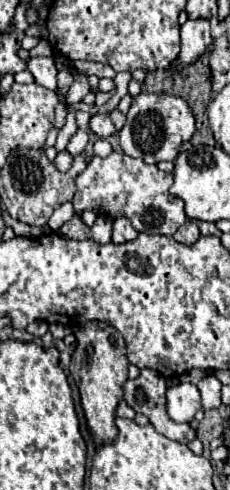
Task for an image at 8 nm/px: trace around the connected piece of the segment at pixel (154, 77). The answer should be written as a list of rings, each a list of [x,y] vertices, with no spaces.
[[[196,59],[194,63],[178,71],[166,69],[146,73],[142,87],[144,91],[152,91],[152,93],[180,95],[188,101],[192,111],[202,115],[210,103],[212,71],[208,65]]]

